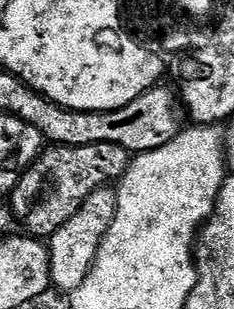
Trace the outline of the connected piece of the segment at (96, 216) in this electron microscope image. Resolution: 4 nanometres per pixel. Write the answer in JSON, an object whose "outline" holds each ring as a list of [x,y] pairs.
{"outline":[[[112,186],[99,187],[95,193],[83,201],[79,213],[67,221],[55,234],[48,236],[49,277],[54,288],[71,293],[83,285],[95,257],[99,253],[99,245],[103,245],[103,237],[107,237],[107,229],[111,229],[111,221],[115,221],[117,193]]]}

